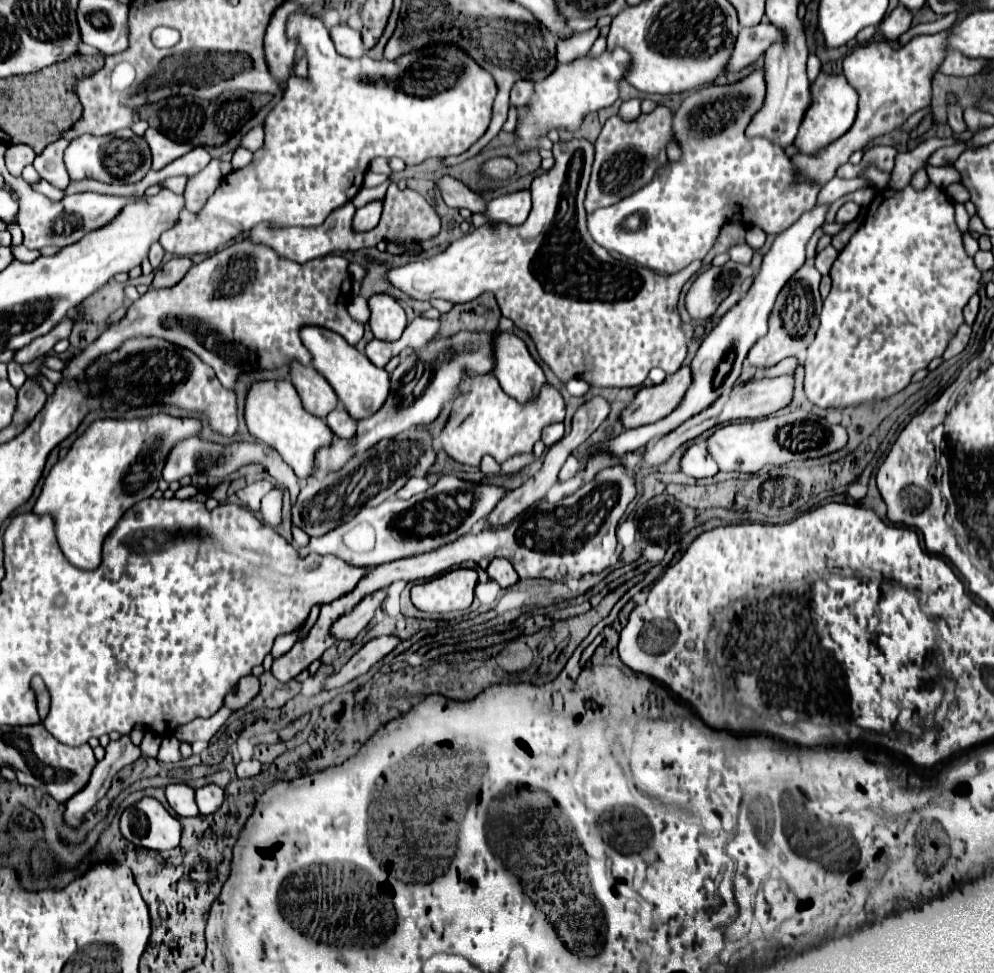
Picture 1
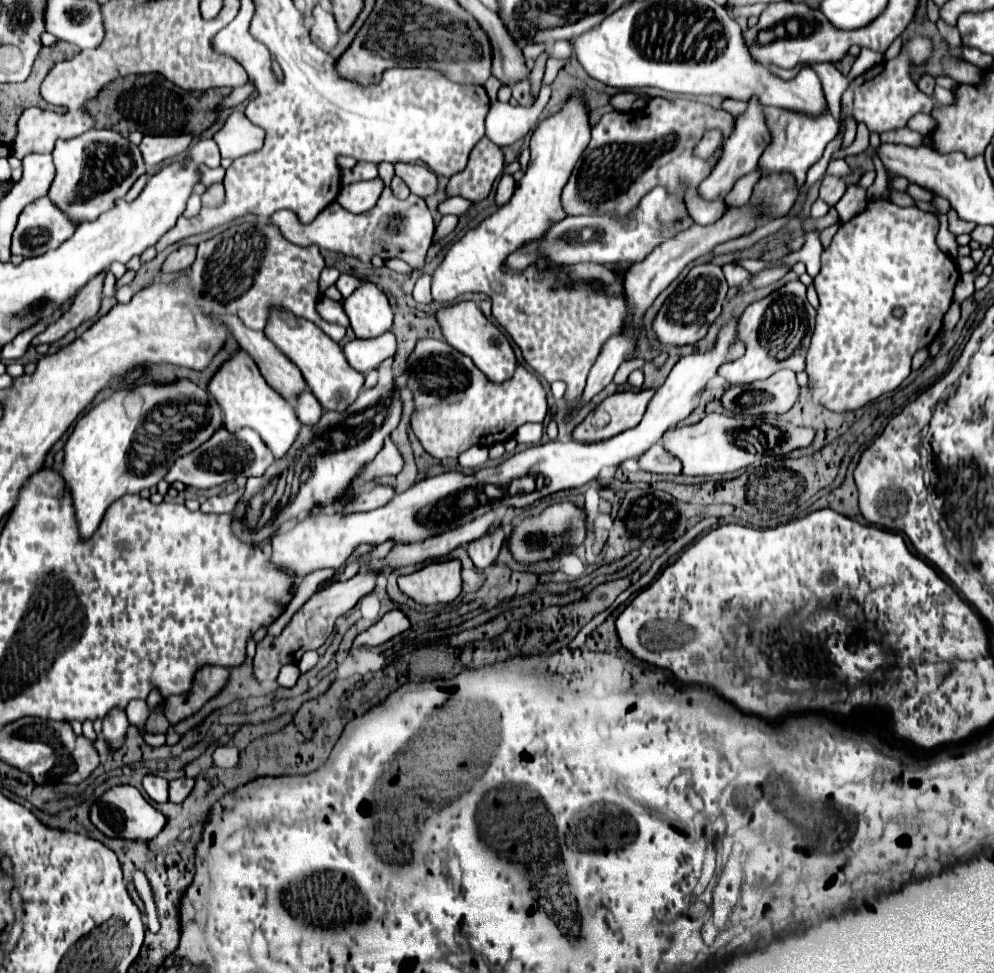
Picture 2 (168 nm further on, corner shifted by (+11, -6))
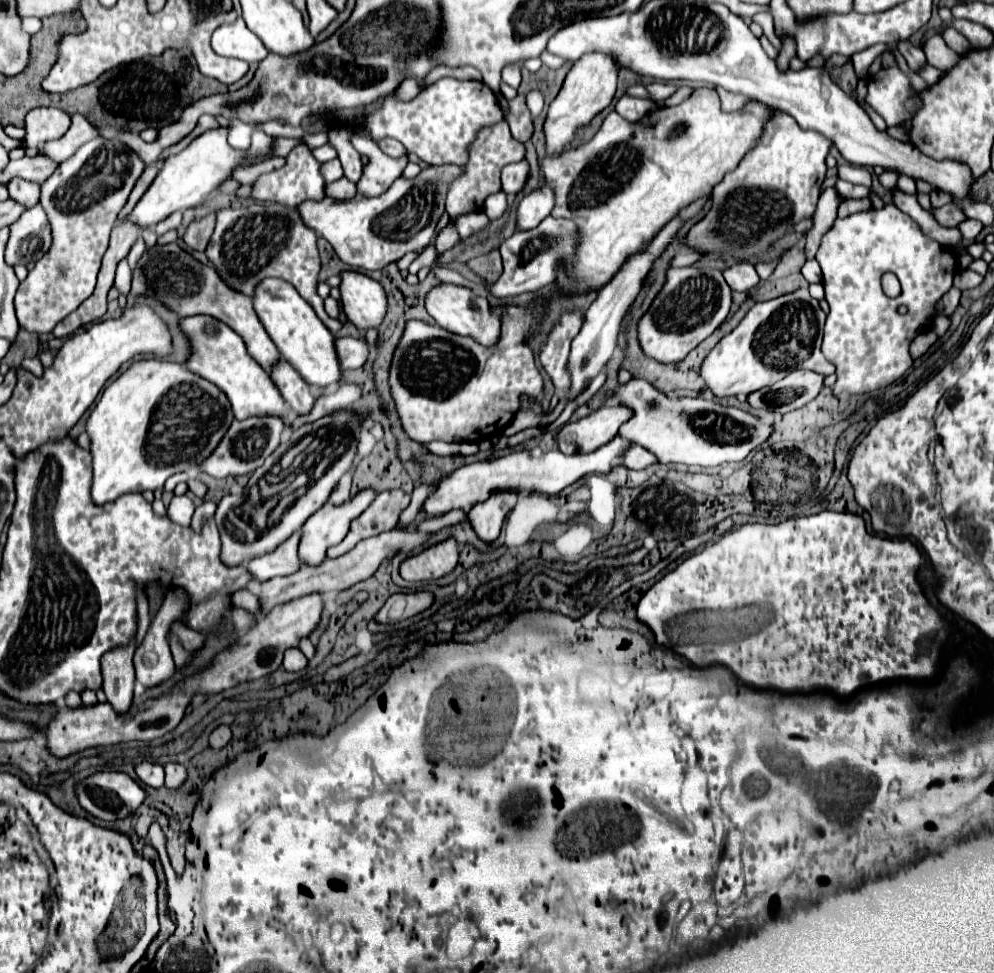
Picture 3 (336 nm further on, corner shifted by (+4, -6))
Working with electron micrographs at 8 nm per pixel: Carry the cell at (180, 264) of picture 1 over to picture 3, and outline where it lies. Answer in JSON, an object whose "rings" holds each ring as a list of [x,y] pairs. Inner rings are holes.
{"rings":[[[210,214],[202,220],[194,220],[184,234],[186,246],[192,250],[198,250],[198,252],[204,252],[208,246],[208,240],[212,236],[212,230],[214,230],[214,214]]]}

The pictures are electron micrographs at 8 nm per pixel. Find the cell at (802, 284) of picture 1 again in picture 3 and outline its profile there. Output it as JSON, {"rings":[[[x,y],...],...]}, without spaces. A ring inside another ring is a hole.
{"rings":[[[806,288],[768,302],[756,302],[742,318],[742,322],[730,334],[726,334],[708,354],[702,364],[702,378],[714,396],[720,398],[756,392],[782,380],[796,368],[830,376],[834,374],[834,368],[820,352],[824,320],[826,314]]]}

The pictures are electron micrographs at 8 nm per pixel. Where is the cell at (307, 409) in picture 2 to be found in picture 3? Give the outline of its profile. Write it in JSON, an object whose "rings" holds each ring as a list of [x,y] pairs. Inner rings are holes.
{"rings":[[[280,362],[276,368],[272,368],[270,376],[274,378],[280,394],[284,396],[284,400],[288,402],[290,410],[296,416],[310,414],[316,398],[310,386],[300,378],[300,374],[288,362]]]}

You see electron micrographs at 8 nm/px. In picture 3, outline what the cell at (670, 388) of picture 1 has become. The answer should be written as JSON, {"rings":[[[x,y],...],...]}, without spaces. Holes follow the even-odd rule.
{"rings":[[[616,406],[616,408],[598,408],[590,416],[566,424],[560,434],[560,450],[564,454],[572,454],[576,450],[582,452],[592,452],[604,444],[608,444],[620,430],[624,422],[632,418],[632,410],[626,406]]]}

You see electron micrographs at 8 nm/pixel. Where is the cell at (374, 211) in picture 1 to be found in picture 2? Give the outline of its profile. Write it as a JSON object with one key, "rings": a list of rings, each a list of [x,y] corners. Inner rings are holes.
{"rings":[[[381,178],[369,180],[369,182],[355,182],[341,188],[341,192],[337,194],[337,202],[349,212],[361,214],[361,212],[371,210],[377,204],[383,188],[385,184]]]}

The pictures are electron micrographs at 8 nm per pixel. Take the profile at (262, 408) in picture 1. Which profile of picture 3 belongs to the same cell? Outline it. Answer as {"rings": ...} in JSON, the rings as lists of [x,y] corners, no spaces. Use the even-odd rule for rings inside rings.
{"rings":[[[190,316],[184,318],[180,326],[192,342],[192,356],[186,366],[194,374],[216,384],[228,396],[236,420],[246,420],[252,416],[276,416],[286,428],[292,424],[288,404],[278,392],[276,384],[272,384],[272,376],[248,354],[244,340],[232,328],[212,316]]]}

